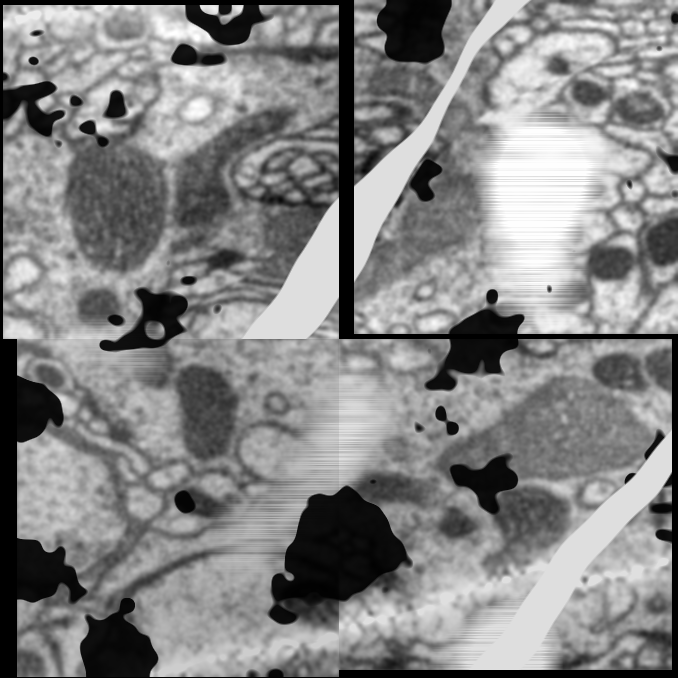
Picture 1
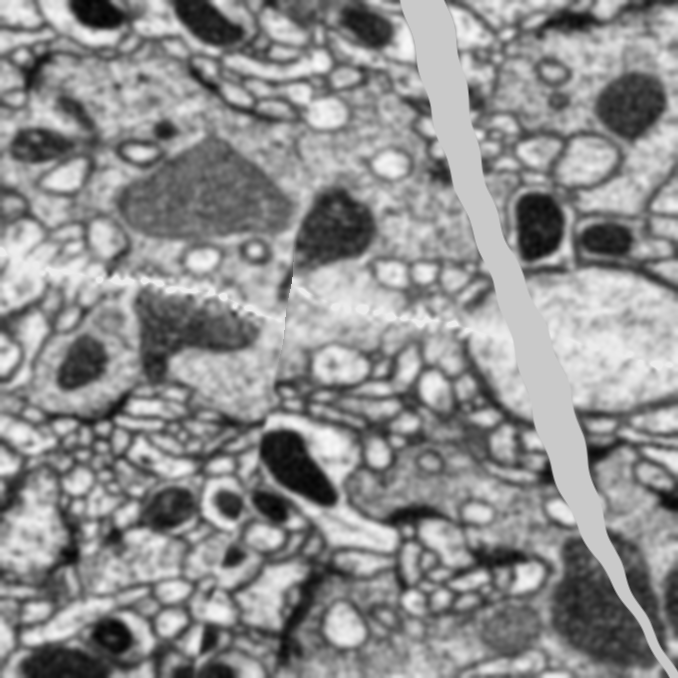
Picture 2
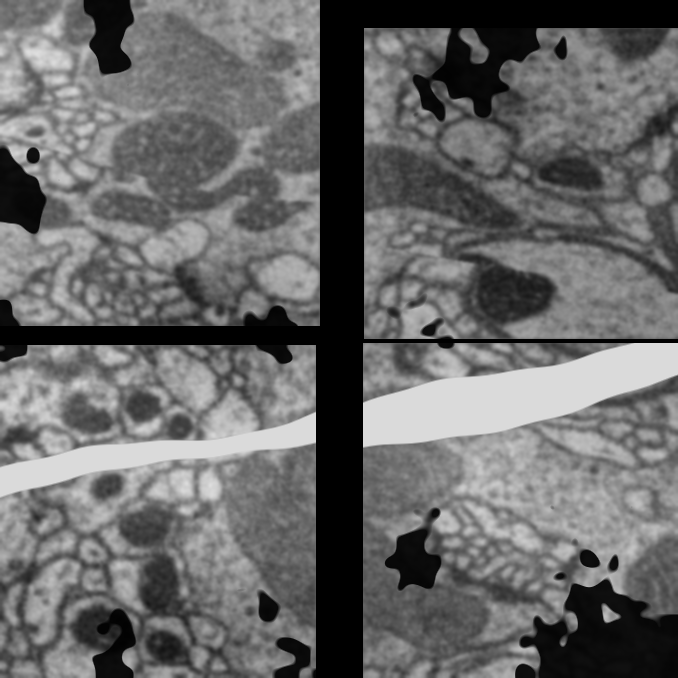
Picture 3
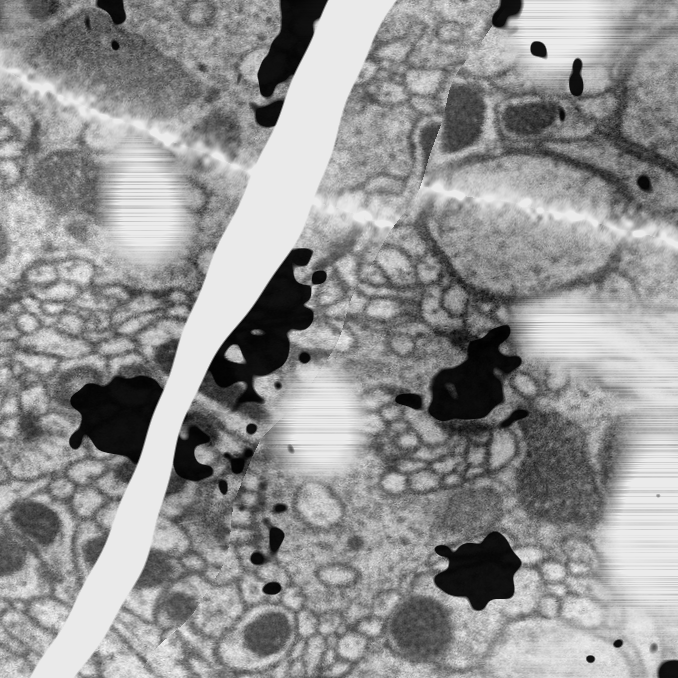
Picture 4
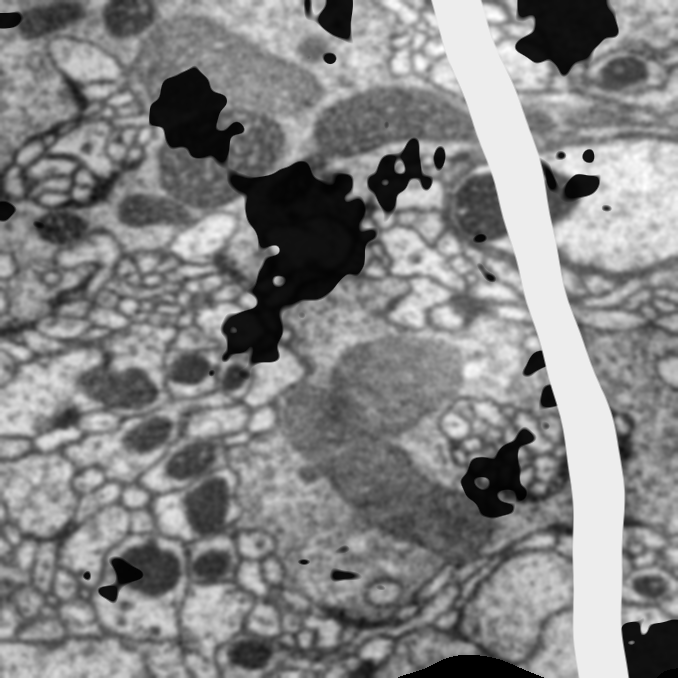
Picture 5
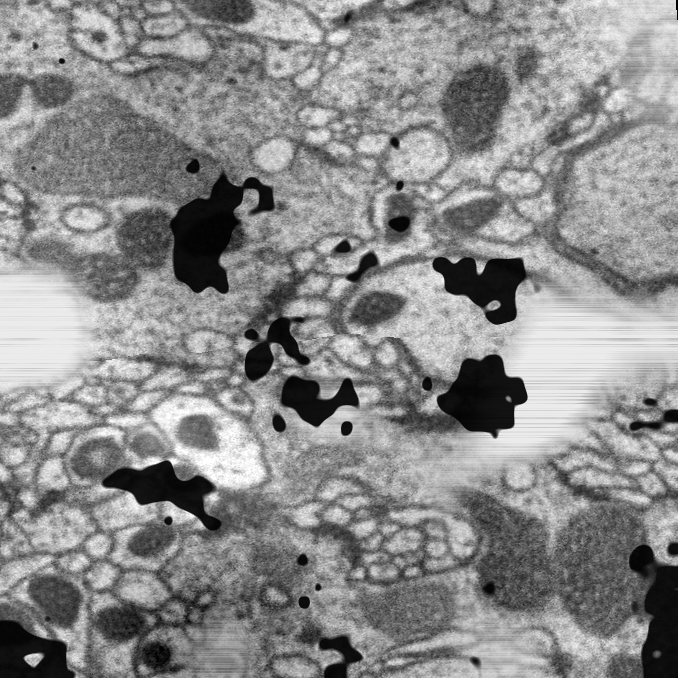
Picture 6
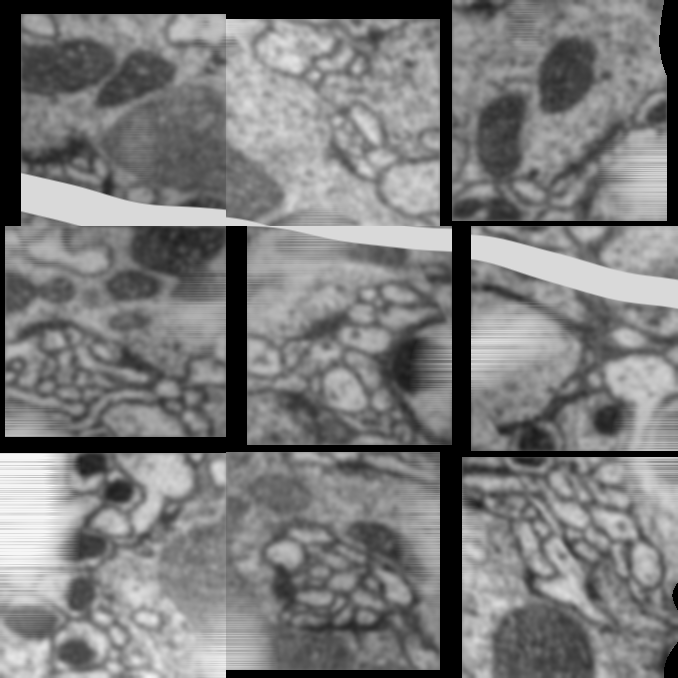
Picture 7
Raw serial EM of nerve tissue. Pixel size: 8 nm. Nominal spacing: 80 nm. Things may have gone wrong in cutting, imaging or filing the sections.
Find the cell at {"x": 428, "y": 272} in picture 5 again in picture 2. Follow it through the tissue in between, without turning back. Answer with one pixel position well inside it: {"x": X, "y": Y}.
{"x": 436, "y": 391}

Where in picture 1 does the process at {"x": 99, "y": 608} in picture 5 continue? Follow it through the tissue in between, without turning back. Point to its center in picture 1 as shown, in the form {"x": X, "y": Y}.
{"x": 617, "y": 299}

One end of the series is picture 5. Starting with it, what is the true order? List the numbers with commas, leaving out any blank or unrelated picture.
5, 3, 7, 1, 6, 4, 2

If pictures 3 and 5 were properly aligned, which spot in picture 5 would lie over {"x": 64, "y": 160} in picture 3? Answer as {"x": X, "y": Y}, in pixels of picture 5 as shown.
{"x": 78, "y": 174}

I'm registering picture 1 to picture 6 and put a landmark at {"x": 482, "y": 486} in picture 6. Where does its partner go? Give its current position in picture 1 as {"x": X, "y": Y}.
{"x": 234, "y": 120}

